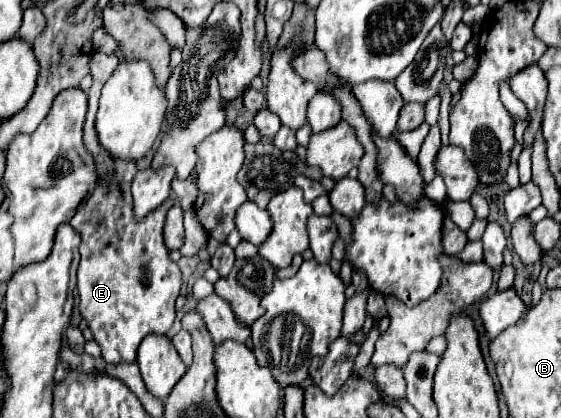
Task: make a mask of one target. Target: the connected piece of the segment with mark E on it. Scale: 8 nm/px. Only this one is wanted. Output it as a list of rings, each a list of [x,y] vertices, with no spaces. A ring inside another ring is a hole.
[[[130,161],[114,163],[116,173],[112,181],[106,187],[98,185],[94,189],[94,193],[70,219],[70,225],[82,237],[78,247],[80,313],[88,321],[94,341],[100,345],[104,361],[134,363],[138,345],[146,335],[164,335],[172,327],[176,317],[174,301],[180,295],[182,273],[170,259],[170,251],[162,239],[164,217],[174,205],[172,199],[152,211],[144,221],[136,223],[132,215],[130,183],[137,167]]]

